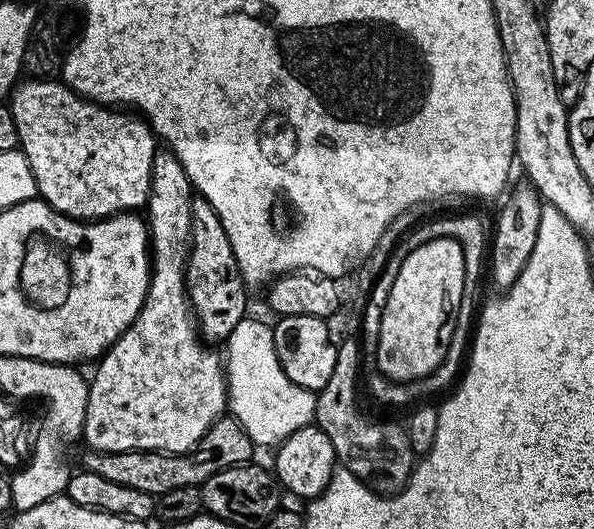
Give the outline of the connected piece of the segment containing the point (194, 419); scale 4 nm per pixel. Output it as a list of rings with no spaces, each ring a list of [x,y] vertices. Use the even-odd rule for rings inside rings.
[[[162,147],[157,150],[152,159],[152,179],[150,180],[150,194],[144,206],[144,217],[148,222],[150,230],[150,282],[144,303],[136,315],[136,319],[120,335],[120,339],[115,345],[110,346],[102,354],[97,362],[98,370],[94,373],[94,378],[89,378],[88,392],[86,395],[86,418],[82,424],[81,436],[86,437],[91,450],[100,453],[111,453],[112,451],[132,451],[133,449],[153,449],[156,453],[189,453],[194,448],[201,437],[210,429],[211,425],[223,416],[228,409],[228,398],[226,396],[226,370],[221,356],[213,353],[211,346],[203,341],[196,324],[196,318],[190,307],[190,299],[186,296],[186,256],[190,250],[190,232],[192,231],[192,199],[196,196],[196,190],[191,185],[184,167],[176,155],[169,149]]]

